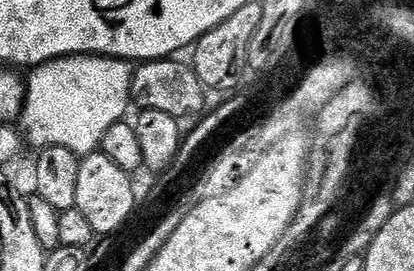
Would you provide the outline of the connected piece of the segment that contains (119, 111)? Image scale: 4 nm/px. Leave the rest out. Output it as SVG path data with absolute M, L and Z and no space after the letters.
M60 57L56 61L48 61L45 65L37 65L27 74L28 94L24 100L24 116L22 133L27 144L36 145L37 150L50 147L62 147L66 151L74 151L77 155L95 153L101 148L103 136L110 127L123 122L124 112L130 109L132 99L133 66L127 61L119 61L116 57Z

